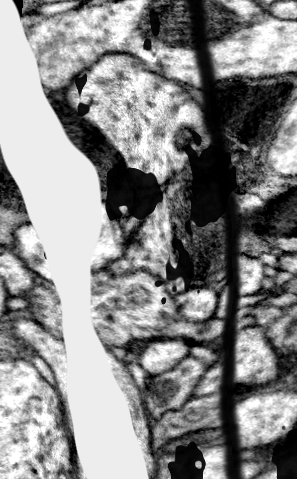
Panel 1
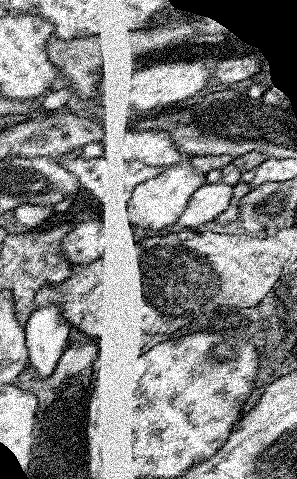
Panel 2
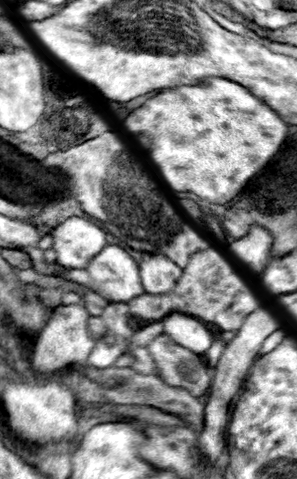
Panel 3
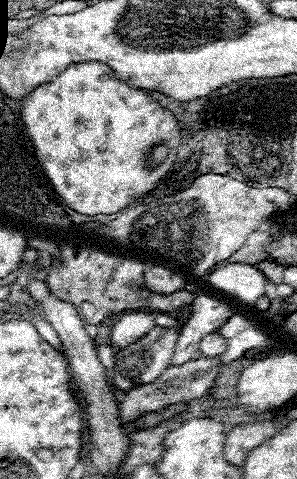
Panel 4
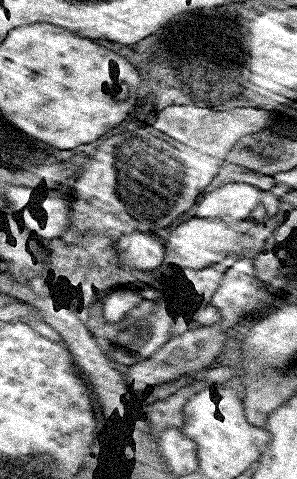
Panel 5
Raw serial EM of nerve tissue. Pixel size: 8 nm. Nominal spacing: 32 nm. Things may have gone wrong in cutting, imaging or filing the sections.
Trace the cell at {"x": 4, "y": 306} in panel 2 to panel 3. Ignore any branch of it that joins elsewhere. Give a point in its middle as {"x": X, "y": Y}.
{"x": 287, "y": 274}

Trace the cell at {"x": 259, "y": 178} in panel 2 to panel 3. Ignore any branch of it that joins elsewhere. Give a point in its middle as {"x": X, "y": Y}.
{"x": 5, "y": 232}

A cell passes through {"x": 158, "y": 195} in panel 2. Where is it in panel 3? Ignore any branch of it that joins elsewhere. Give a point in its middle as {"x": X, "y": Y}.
{"x": 119, "y": 275}

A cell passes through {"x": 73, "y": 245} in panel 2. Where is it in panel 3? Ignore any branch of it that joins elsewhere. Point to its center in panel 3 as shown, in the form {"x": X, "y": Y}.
{"x": 156, "y": 273}

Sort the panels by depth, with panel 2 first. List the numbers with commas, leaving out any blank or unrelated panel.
2, 5, 4, 1, 3

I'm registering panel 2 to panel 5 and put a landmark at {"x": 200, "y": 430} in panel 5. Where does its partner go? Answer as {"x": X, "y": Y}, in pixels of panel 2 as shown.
{"x": 1, "y": 72}

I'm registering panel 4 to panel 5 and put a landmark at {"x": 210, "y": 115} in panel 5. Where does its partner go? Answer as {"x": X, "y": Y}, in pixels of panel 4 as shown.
{"x": 243, "y": 189}

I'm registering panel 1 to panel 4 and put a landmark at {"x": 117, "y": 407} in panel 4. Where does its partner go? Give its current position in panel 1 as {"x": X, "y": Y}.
{"x": 150, "y": 431}

